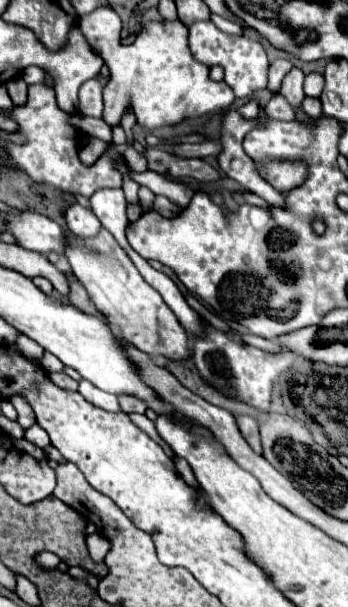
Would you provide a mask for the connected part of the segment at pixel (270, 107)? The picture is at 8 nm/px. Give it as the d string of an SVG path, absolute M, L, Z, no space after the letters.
M283 95L271 97L265 111L271 119L281 119L281 121L293 121L295 119L295 109L287 103L287 99Z

